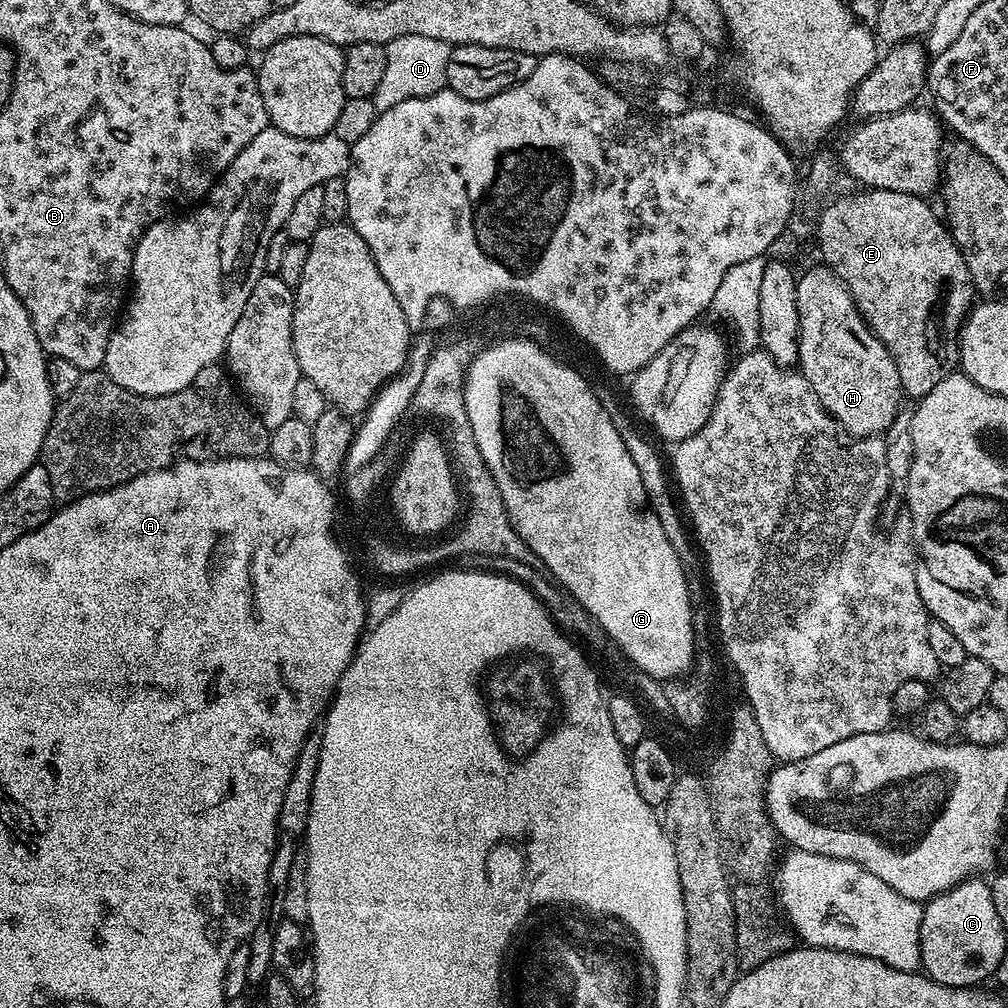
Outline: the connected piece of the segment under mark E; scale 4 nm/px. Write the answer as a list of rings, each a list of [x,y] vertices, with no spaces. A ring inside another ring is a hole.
[[[874,187],[860,191],[862,192],[848,192],[845,196],[838,197],[837,200],[832,198],[825,203],[820,221],[817,224],[814,240],[815,243],[820,243],[820,256],[824,259],[821,261],[831,268],[835,276],[844,283],[846,290],[850,290],[850,294],[860,311],[860,316],[872,327],[872,333],[884,343],[890,358],[894,358],[894,366],[898,366],[898,378],[903,395],[921,398],[930,394],[930,390],[934,390],[934,386],[938,386],[938,382],[942,382],[942,378],[946,378],[952,372],[957,371],[960,363],[960,338],[964,321],[974,304],[974,299],[972,300],[974,289],[970,270],[966,266],[966,258],[961,254],[956,241],[952,239],[951,231],[942,223],[941,217],[939,220],[932,213],[932,208],[927,204],[928,200],[925,197],[910,193],[895,193],[894,190]]]

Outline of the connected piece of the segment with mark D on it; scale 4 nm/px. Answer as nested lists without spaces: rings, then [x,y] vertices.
[[[406,34],[387,44],[386,71],[382,73],[382,82],[378,82],[378,90],[374,90],[370,97],[377,113],[398,106],[398,102],[429,96],[445,87],[449,51],[450,45],[446,42],[438,42],[438,38],[422,38],[422,34]]]

